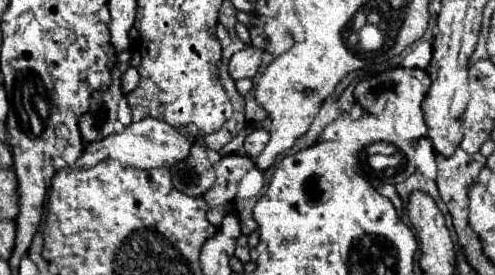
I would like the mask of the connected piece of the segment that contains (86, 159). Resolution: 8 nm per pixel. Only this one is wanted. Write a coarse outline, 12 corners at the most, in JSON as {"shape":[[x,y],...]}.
{"shape":[[108,150],[84,152],[76,166],[90,168],[108,158]]}

